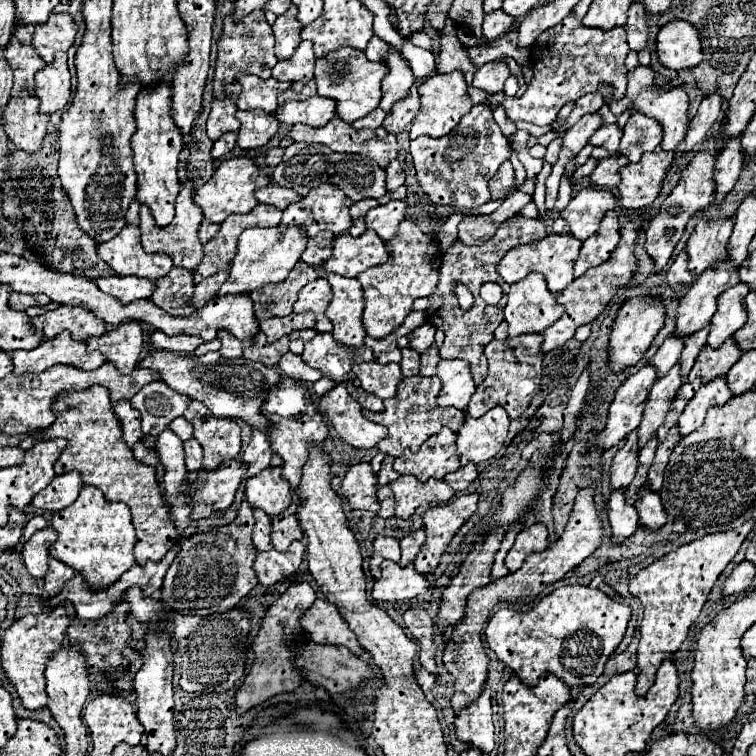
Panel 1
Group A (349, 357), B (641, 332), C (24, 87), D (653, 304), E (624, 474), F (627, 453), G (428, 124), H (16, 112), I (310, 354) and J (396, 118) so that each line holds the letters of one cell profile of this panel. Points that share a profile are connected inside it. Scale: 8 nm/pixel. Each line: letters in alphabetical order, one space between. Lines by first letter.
A I
B D
C
E F
G
H
J

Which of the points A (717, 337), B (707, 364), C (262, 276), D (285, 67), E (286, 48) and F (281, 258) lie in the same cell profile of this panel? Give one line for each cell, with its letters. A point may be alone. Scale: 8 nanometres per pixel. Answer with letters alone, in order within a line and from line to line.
A
B
C F
D
E

